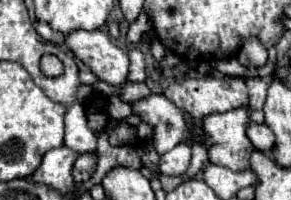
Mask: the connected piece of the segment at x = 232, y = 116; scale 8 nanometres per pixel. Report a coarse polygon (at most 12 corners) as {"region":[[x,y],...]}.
{"region":[[248,110],[208,114],[208,158],[234,172],[254,146]]}

